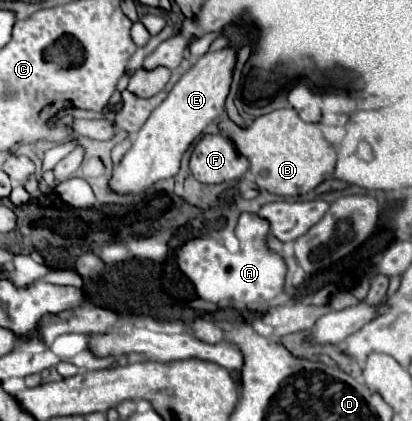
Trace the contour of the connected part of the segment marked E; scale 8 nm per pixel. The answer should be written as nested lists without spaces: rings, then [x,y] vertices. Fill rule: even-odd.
[[[224,48],[218,52],[206,52],[194,66],[178,80],[168,92],[168,98],[150,114],[146,124],[136,134],[132,148],[124,158],[114,164],[112,178],[108,182],[114,194],[140,194],[154,186],[158,180],[174,178],[180,168],[180,160],[188,146],[204,132],[204,128],[224,114],[224,100],[230,92],[232,70],[236,64],[236,50]]]

